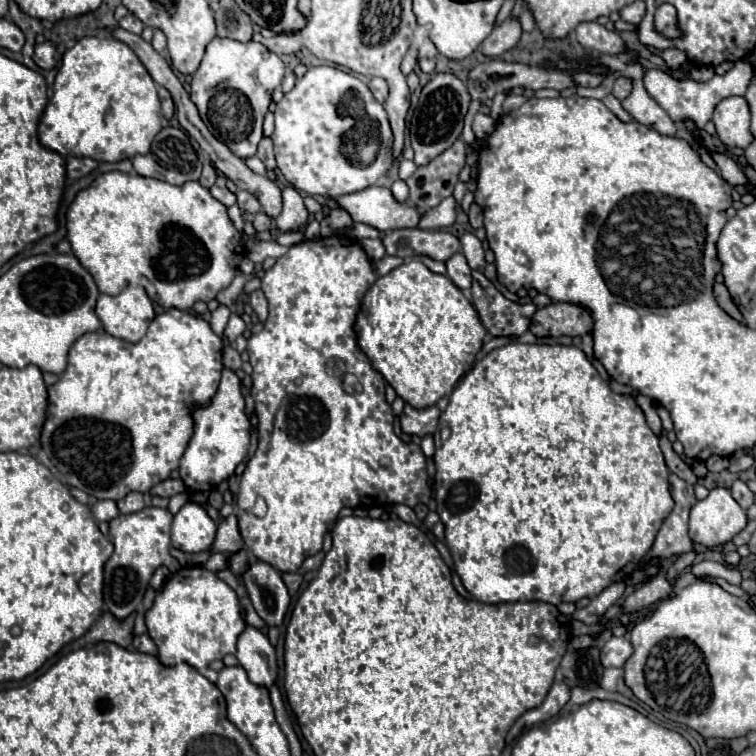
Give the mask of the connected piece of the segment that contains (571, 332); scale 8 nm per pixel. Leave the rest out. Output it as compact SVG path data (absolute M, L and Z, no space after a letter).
M553 302L539 308L531 320L531 332L543 336L583 336L591 332L593 318L589 310L569 302Z

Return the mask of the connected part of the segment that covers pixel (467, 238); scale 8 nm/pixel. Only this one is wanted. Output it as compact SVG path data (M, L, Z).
M467 232L467 234L461 236L461 250L463 250L463 256L467 258L467 262L473 270L483 270L485 268L487 262L485 262L483 244L475 234Z

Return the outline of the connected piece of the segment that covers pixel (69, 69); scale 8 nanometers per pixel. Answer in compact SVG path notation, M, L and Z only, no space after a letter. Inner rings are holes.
M85 36L81 40L75 42L73 48L69 48L65 54L63 54L63 62L61 62L61 68L55 76L55 84L53 84L53 96L49 100L49 104L45 106L45 112L39 120L39 140L45 148L49 150L55 150L57 154L61 156L87 156L87 158L93 158L97 162L119 162L119 160L125 160L125 158L133 158L135 154L145 154L149 152L151 148L151 142L153 138L157 136L157 132L161 130L161 102L159 102L159 96L157 96L157 90L155 90L155 82L151 80L149 72L145 70L145 66L141 64L141 60L137 58L137 54L121 40L117 38L97 38L97 36Z

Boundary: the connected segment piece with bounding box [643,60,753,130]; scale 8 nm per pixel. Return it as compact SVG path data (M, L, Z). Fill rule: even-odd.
M745 60L735 62L735 66L727 74L723 74L723 76L715 74L707 82L697 82L693 78L675 78L673 74L669 74L665 70L651 68L651 70L645 72L643 84L645 84L645 90L649 92L649 96L671 116L673 122L687 122L687 120L691 120L699 130L703 130L703 126L711 120L713 108L723 98L743 96L745 94L747 86L749 86L749 80L751 80L751 74L753 74L753 68Z

